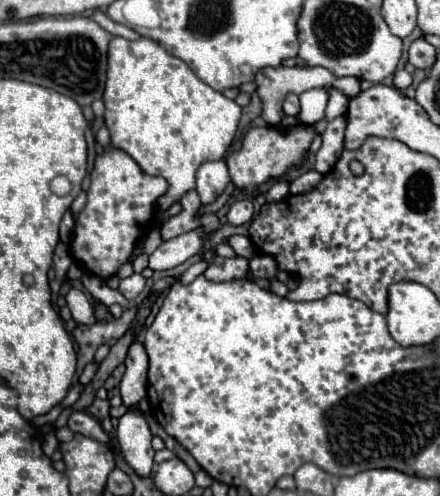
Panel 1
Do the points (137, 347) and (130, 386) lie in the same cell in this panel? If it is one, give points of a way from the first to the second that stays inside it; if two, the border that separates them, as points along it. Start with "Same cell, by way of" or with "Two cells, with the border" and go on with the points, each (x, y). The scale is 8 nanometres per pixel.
Same cell, by way of (136, 367)

